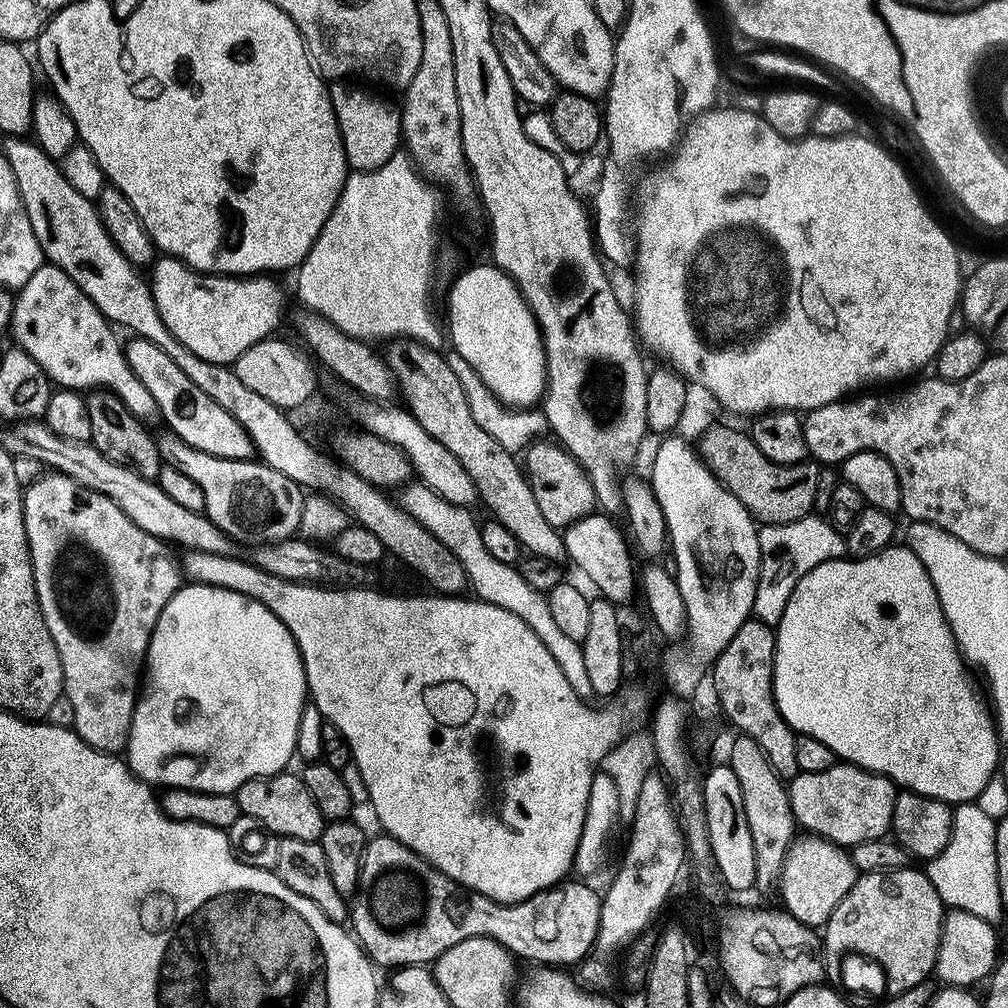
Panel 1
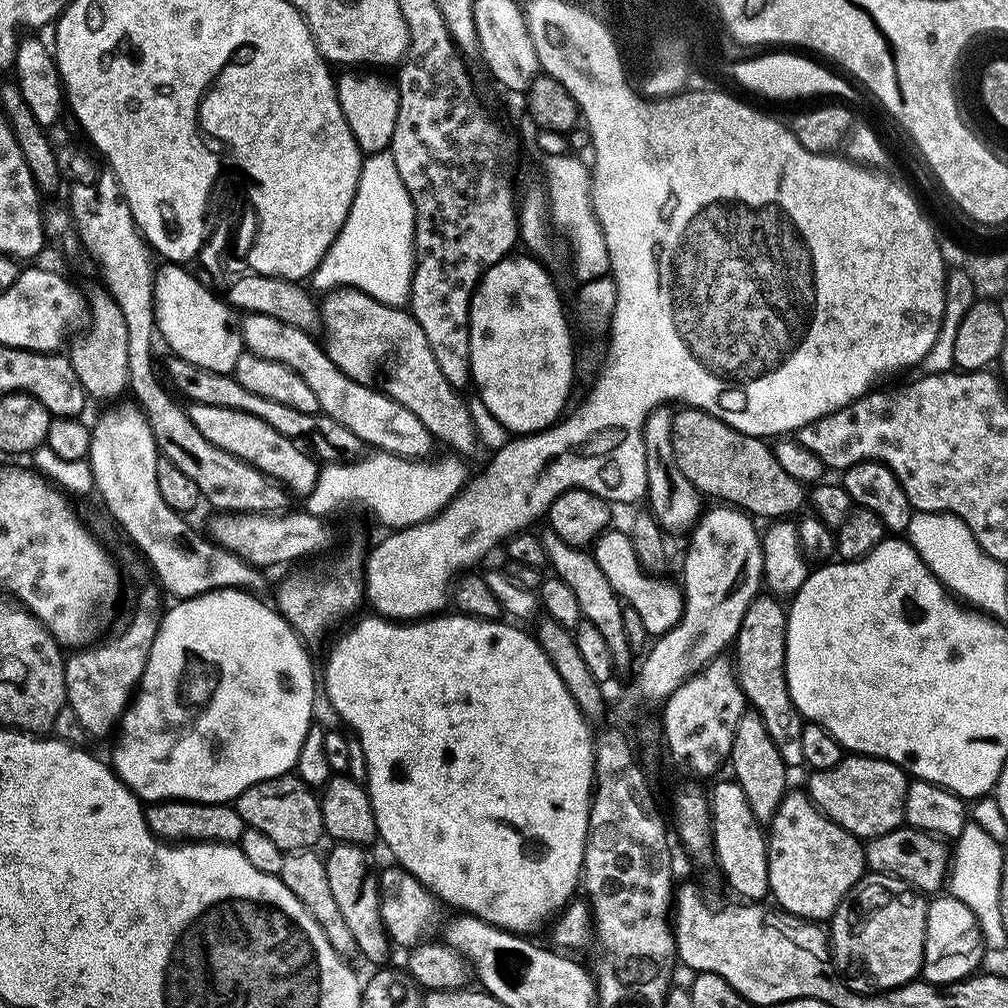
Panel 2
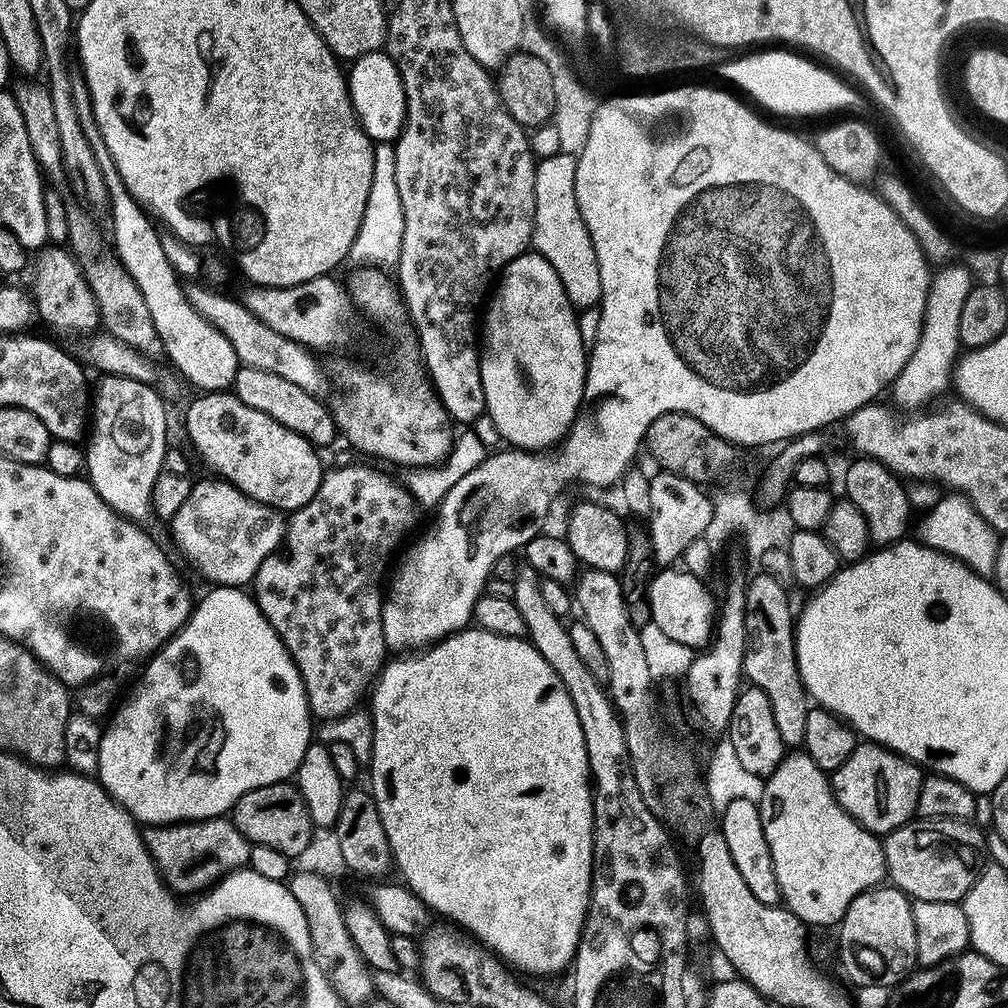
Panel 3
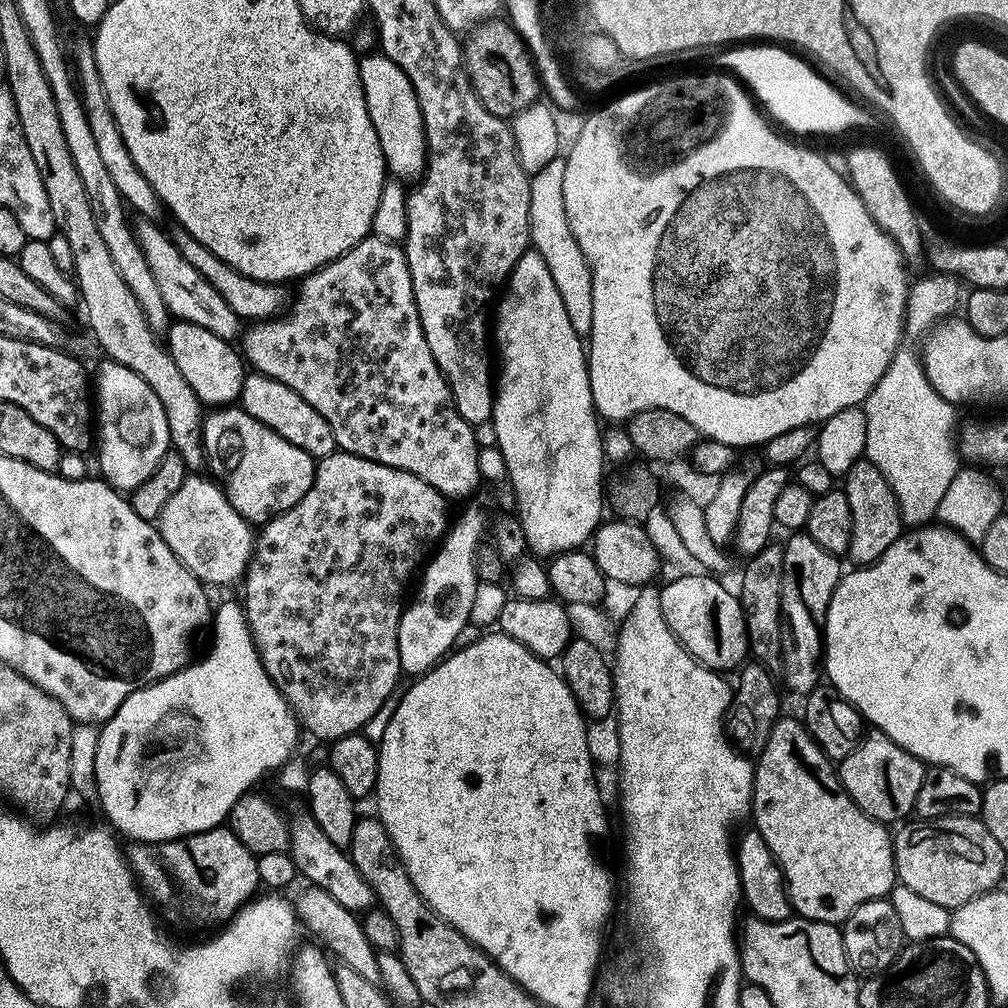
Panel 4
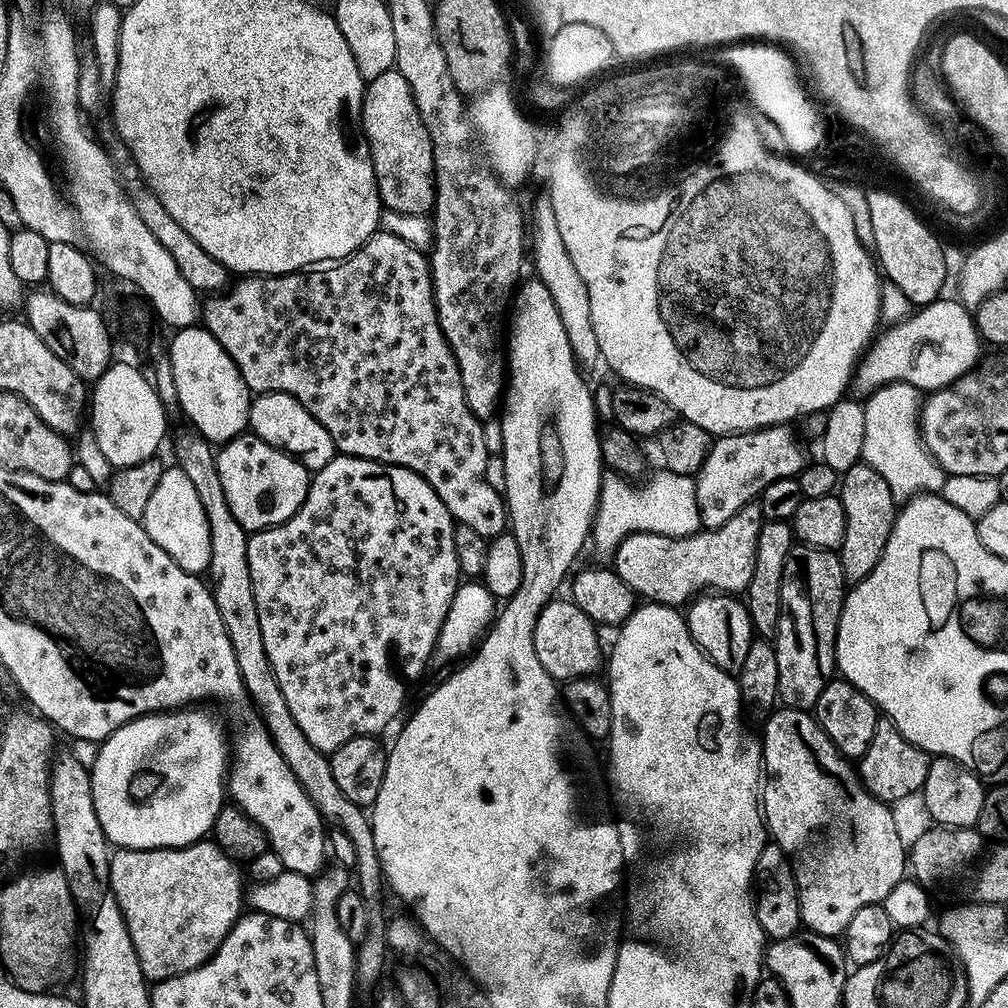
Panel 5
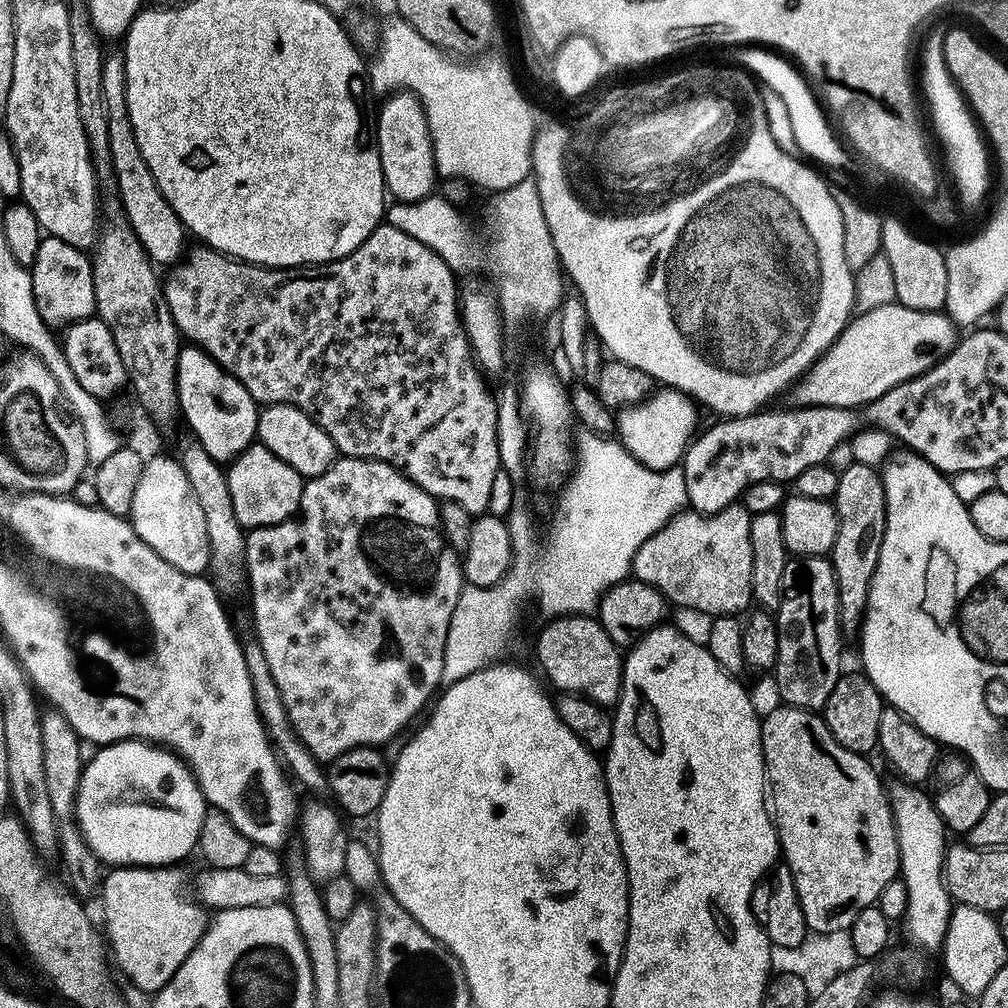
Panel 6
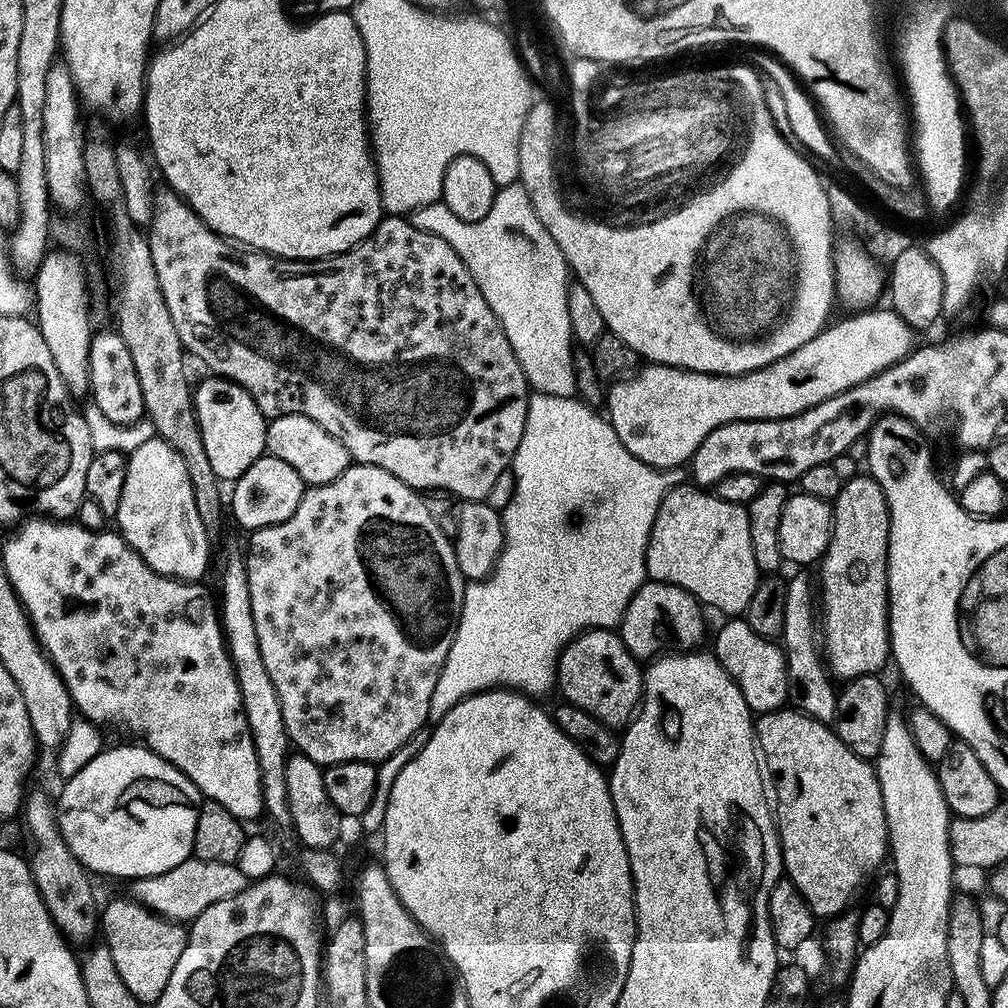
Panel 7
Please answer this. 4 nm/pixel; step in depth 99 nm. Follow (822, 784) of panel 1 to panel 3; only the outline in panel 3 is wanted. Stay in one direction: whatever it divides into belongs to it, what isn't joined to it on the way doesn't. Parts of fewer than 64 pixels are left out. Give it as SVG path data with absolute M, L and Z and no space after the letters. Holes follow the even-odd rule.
M871 742L857 743L856 749L838 766L836 772L831 773L832 793L834 798L857 820L868 832L877 834L887 834L892 832L898 826L907 824L909 820L916 816L916 807L918 806L918 794L922 790L922 782L925 773L920 765L915 764L913 760L907 760L905 756L899 756L897 752L892 752L888 748L883 748L881 744Z

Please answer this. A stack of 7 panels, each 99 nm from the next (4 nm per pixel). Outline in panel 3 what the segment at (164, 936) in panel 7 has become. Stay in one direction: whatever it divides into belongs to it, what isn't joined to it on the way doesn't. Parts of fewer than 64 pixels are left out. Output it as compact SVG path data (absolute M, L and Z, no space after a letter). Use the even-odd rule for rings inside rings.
M224 816L148 826L143 829L142 835L160 877L177 894L203 893L225 874L237 871L248 863L248 839L238 834L231 819Z

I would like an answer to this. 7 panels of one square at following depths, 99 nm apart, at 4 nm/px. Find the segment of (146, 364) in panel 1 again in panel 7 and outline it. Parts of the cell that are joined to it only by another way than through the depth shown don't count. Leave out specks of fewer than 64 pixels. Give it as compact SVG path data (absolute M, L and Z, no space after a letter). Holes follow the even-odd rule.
M265 454L260 456L231 485L232 488L232 516L247 530L265 528L286 522L294 510L298 510L298 502L302 502L302 494L305 490L303 478L282 458Z

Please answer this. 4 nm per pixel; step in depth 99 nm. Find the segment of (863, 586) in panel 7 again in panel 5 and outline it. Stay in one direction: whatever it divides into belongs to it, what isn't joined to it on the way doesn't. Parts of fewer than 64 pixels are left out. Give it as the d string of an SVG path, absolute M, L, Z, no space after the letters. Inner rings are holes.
M863 462L850 466L842 473L838 480L838 495L846 510L846 534L842 538L838 555L845 581L855 582L866 578L866 574L878 566L896 521L898 501L890 494L890 486L886 486L882 474Z

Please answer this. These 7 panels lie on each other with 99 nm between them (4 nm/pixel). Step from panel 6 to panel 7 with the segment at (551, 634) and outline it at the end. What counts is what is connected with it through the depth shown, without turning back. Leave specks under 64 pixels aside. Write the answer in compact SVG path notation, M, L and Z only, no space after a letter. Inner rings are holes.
M590 628L575 636L565 646L556 662L556 683L569 704L594 714L598 722L620 730L632 719L644 690L641 661L626 650L619 631L611 628Z

